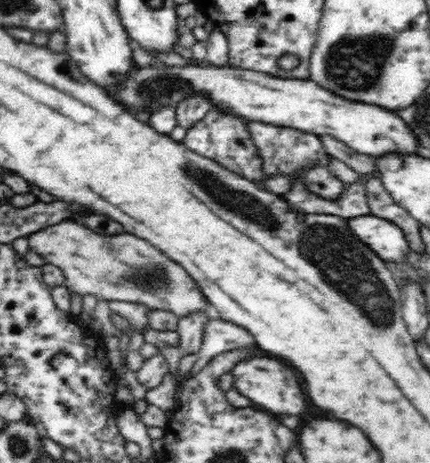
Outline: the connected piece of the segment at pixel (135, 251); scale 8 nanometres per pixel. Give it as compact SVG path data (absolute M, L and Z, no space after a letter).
M68 219L62 223L45 227L42 231L32 232L27 238L30 250L40 255L46 264L55 265L62 270L65 285L72 293L82 296L93 295L93 297L110 303L113 300L115 302L143 303L152 310L170 310L178 317L197 311L214 312L205 295L200 293L198 285L184 271L184 267L180 267L178 263L168 259L160 249L152 247L148 241L144 241L136 235L130 235L130 233L101 235L100 232L95 232L92 228L85 227L84 224Z

